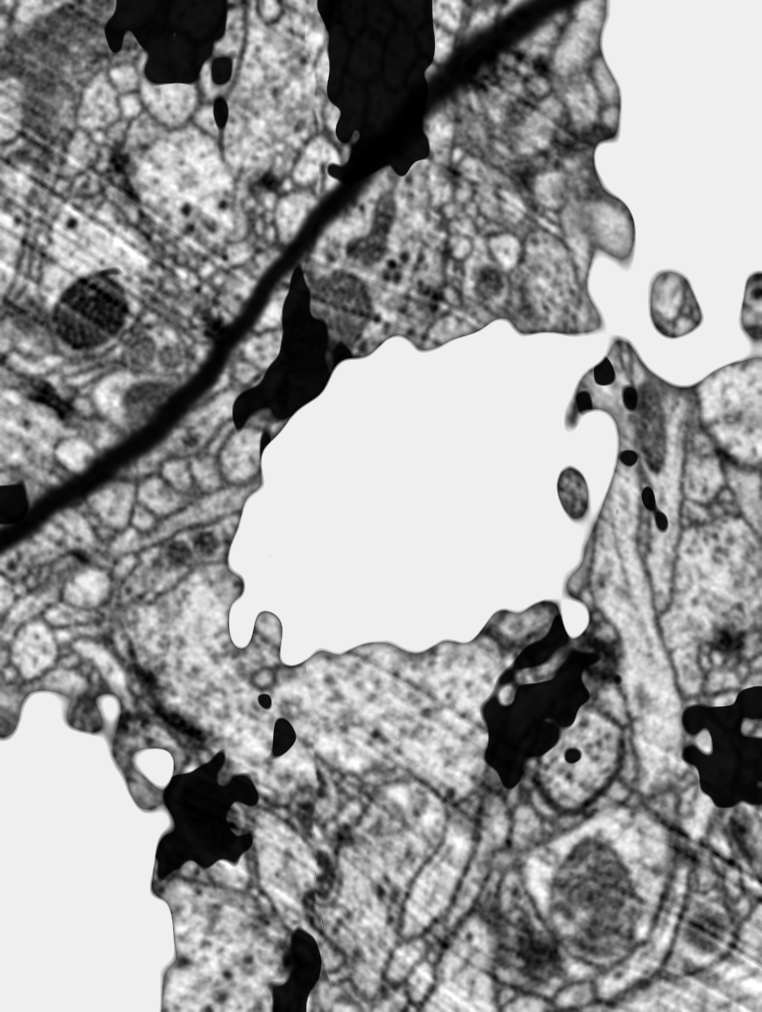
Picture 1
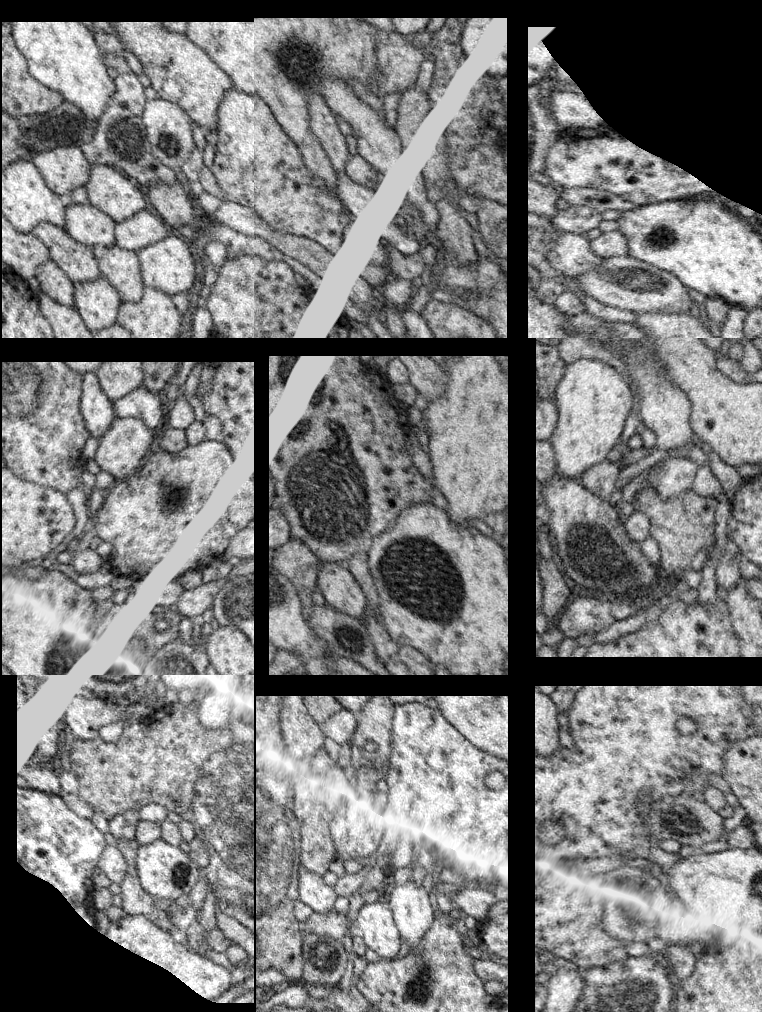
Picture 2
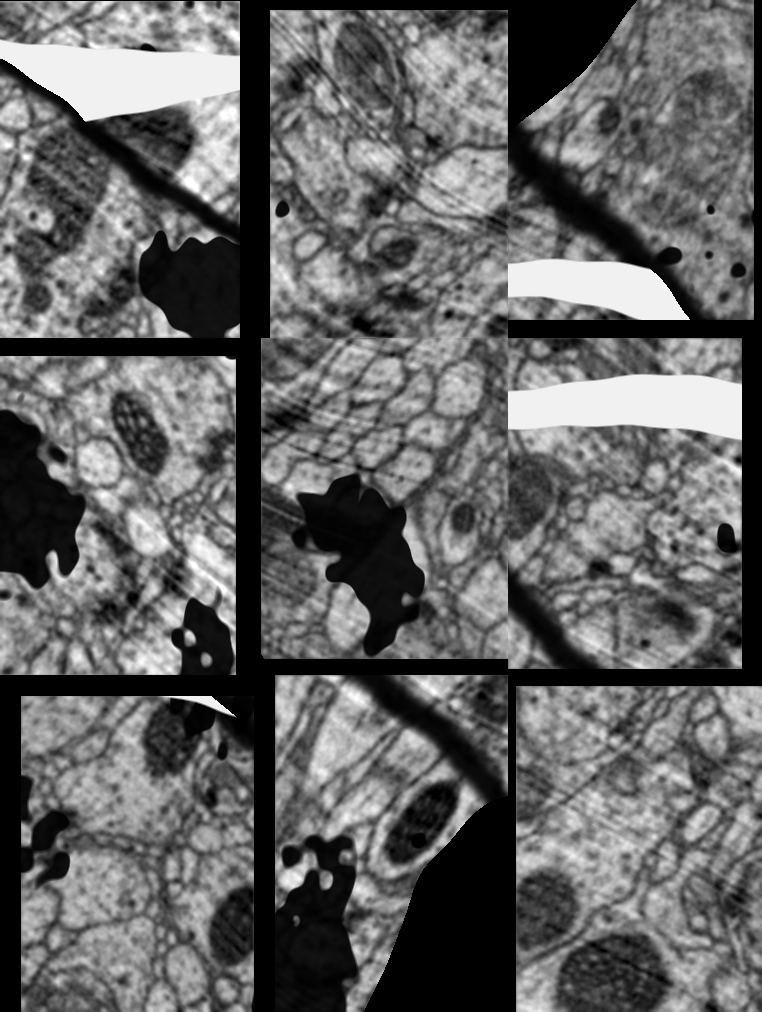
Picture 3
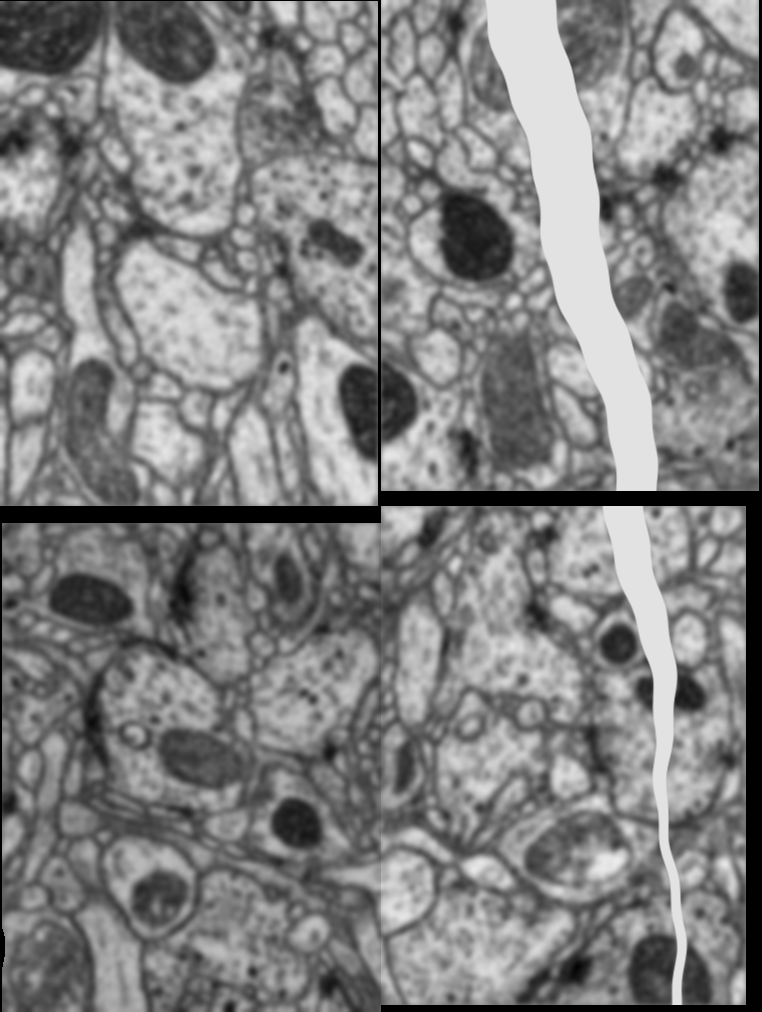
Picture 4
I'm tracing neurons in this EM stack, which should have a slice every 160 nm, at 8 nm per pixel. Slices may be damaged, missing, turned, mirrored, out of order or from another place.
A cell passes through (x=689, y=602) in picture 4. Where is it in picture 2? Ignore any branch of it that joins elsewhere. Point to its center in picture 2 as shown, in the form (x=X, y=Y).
(x=334, y=925)

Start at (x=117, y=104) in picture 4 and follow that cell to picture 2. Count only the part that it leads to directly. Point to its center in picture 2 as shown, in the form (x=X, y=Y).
(x=256, y=161)

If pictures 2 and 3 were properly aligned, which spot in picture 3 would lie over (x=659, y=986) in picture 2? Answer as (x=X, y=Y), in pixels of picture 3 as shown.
(x=388, y=91)

